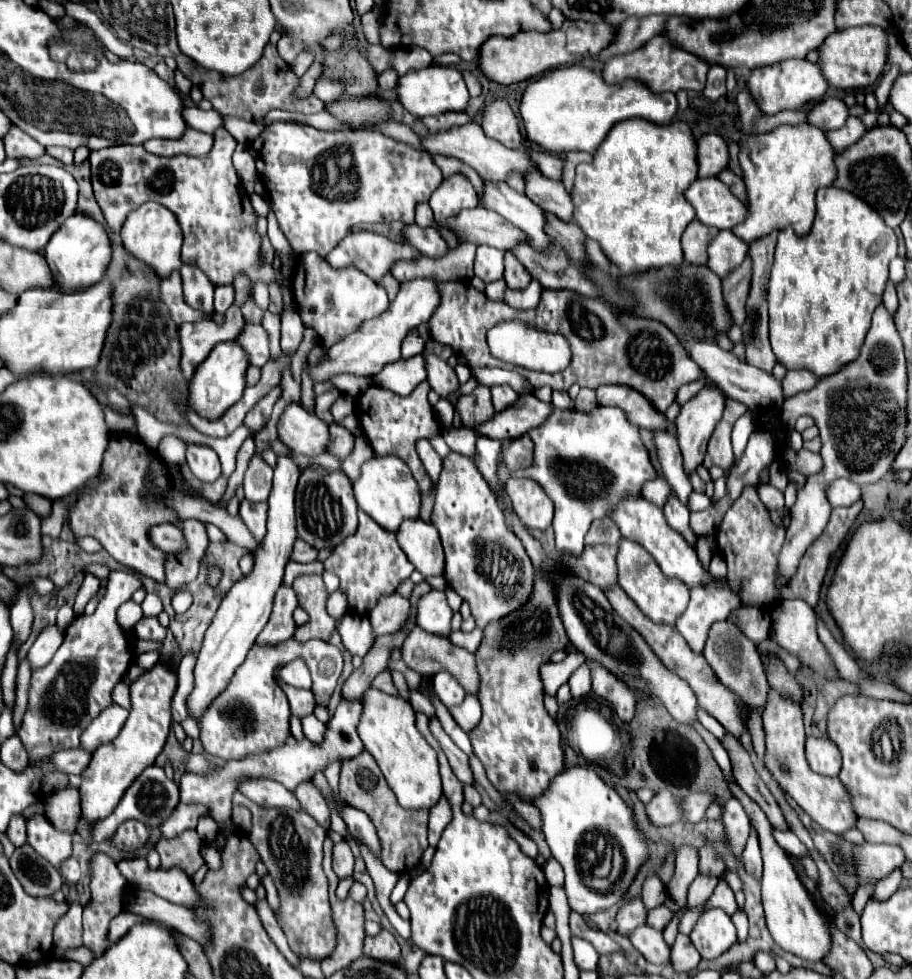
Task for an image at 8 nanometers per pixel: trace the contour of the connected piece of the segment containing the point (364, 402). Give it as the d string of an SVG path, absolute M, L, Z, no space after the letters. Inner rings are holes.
M422 381L412 395L408 397L400 397L384 387L376 387L370 385L362 395L358 395L356 399L356 415L358 421L362 425L362 431L366 435L366 439L370 441L370 447L374 449L374 453L384 453L384 455L398 455L402 461L408 463L408 467L414 473L414 479L420 487L420 493L426 495L432 487L430 477L426 475L426 469L422 467L422 461L418 459L416 453L416 441L418 439L432 439L434 435L442 433L440 421L434 415L432 405L428 403L428 391L430 385L426 381Z

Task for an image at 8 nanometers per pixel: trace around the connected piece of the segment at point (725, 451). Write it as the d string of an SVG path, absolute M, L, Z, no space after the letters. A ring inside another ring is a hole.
M726 399L726 407L724 407L724 415L720 419L720 423L716 425L712 439L708 443L708 453L704 457L704 467L710 469L714 465L722 467L722 469L730 469L730 465L734 463L734 451L732 451L732 443L730 443L730 433L732 427L736 423L736 419L740 417L740 413L746 413L746 405Z

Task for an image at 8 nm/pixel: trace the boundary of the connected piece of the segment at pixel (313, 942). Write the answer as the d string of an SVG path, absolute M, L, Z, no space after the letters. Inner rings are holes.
M234 795L234 803L240 803L252 813L252 829L248 831L250 843L258 851L262 863L274 879L278 889L280 907L276 921L284 931L288 945L298 957L322 961L328 959L336 943L336 927L332 923L332 909L328 901L328 879L322 871L322 843L326 831L306 813L292 809L266 809L244 797Z

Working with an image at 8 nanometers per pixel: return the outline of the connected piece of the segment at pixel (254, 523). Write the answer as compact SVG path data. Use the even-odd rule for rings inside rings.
M244 499L240 505L240 515L256 539L262 539L262 535L266 535L266 513L266 503L252 503Z

